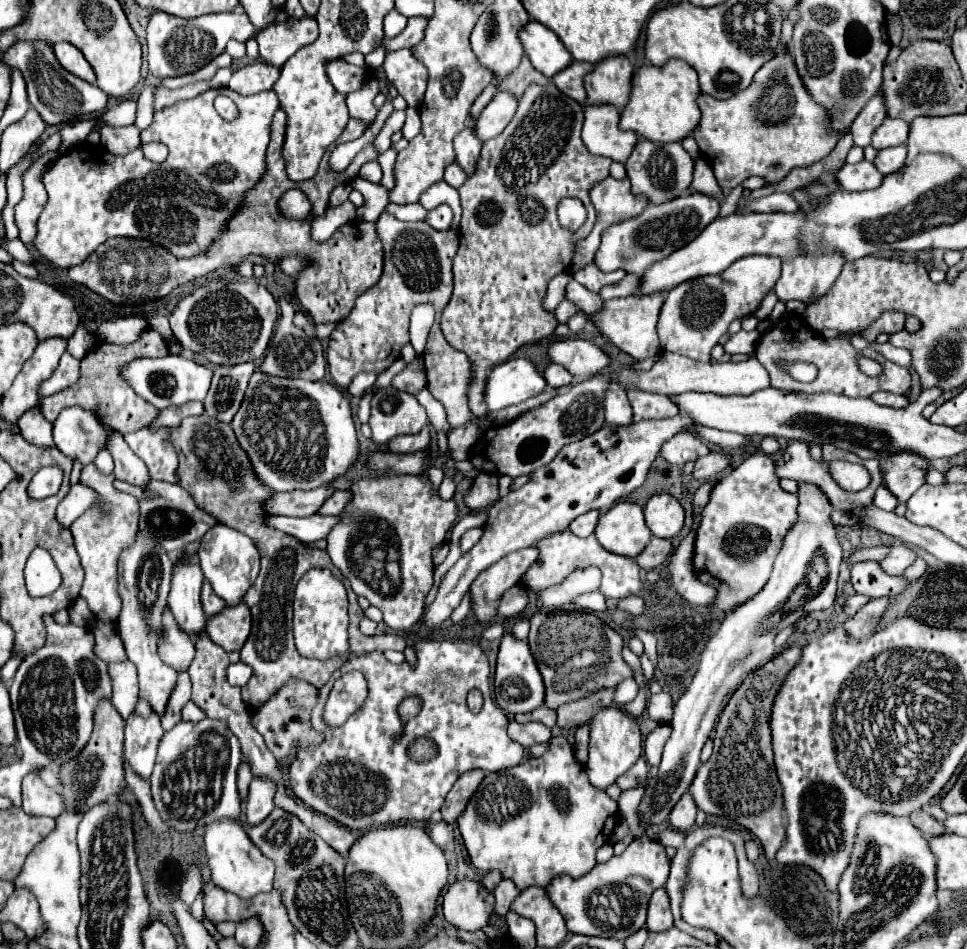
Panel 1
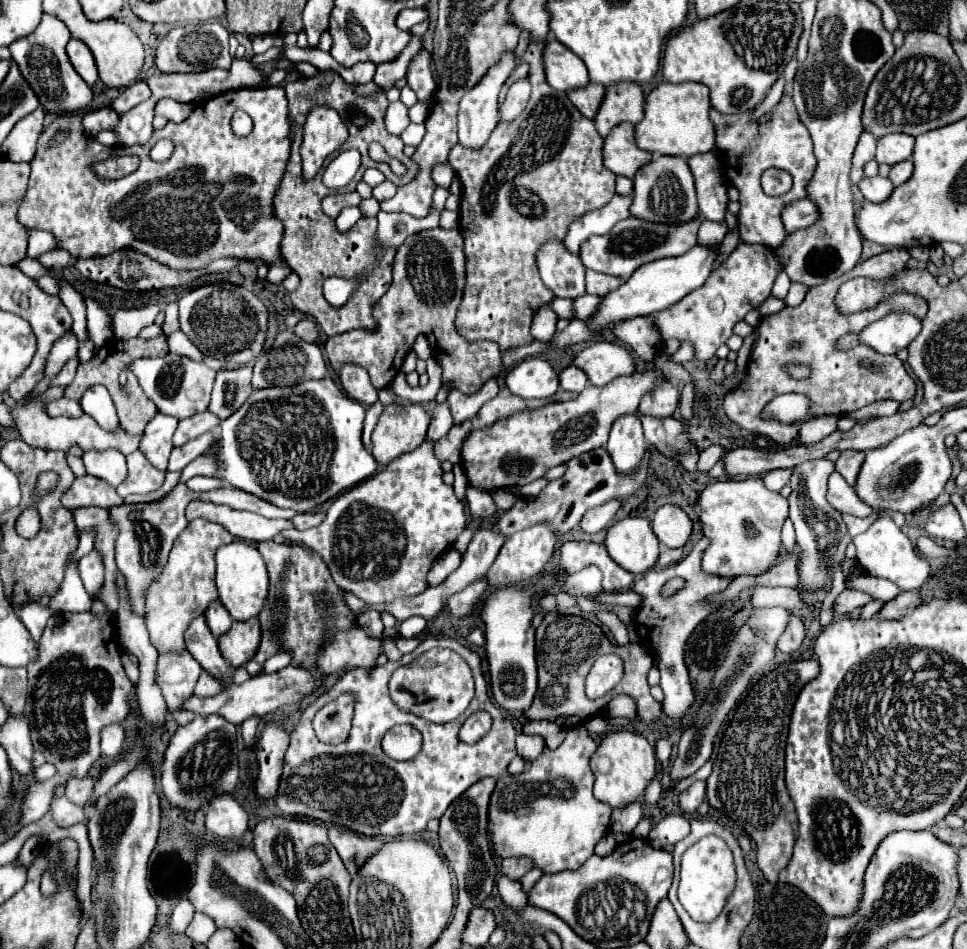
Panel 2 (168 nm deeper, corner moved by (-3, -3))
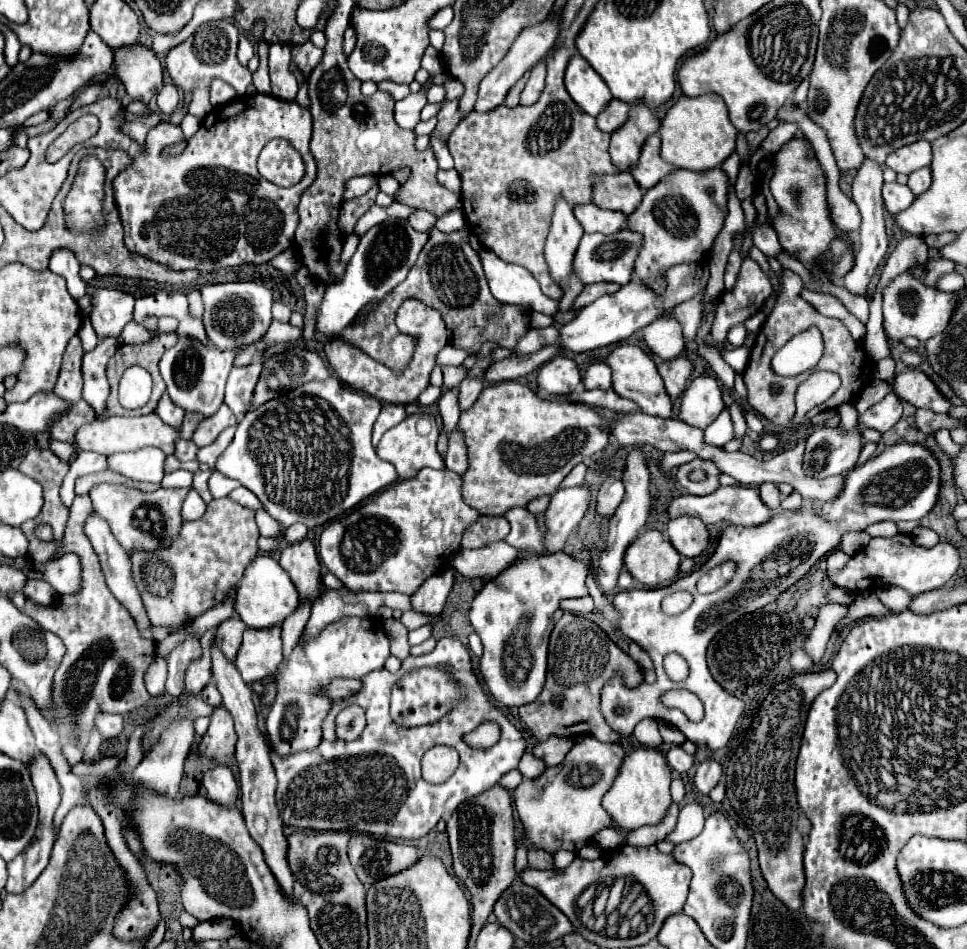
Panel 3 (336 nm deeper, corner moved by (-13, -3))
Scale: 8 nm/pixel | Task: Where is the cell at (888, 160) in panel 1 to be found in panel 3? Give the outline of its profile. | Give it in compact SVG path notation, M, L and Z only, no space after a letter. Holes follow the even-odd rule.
M923 167L923 169L917 169L909 175L909 181L907 181L909 189L919 195L923 191L927 191L927 187L931 185L931 169L929 167Z

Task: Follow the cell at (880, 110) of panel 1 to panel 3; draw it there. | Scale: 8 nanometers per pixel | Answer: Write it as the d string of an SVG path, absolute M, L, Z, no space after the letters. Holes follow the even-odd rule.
M865 157L861 169L857 171L853 179L853 203L859 207L861 213L861 231L859 231L859 247L855 255L855 265L849 271L849 275L843 277L843 285L857 295L863 295L867 291L869 279L873 277L877 265L887 253L887 235L885 235L885 221L883 221L883 199L881 199L881 185L883 185L883 165L875 159Z

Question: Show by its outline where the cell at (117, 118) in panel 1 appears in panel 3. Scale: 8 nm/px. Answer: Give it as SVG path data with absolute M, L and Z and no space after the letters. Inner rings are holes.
M207 21L195 29L195 33L173 47L167 53L167 71L173 77L173 81L183 89L183 91L192 91L192 99L187 105L187 113L203 119L213 110L209 99L209 83L215 77L221 77L239 95L247 93L247 87L251 85L251 71L249 67L243 67L237 59L237 35L239 29L233 23L227 21Z

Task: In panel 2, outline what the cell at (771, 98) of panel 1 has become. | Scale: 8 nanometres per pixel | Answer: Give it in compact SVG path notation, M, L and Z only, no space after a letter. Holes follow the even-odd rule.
M783 95L783 99L759 121L751 123L749 121L751 111L747 113L737 113L737 115L723 115L715 109L711 109L711 121L717 131L717 149L725 151L723 153L723 165L725 165L725 175L731 185L739 189L739 235L743 243L759 243L765 247L779 247L783 239L787 237L781 213L783 205L799 201L807 197L807 183L811 181L815 173L815 155L813 155L813 143L811 135L801 123L791 95ZM775 167L783 169L793 177L793 189L787 195L781 197L769 197L763 195L761 189L761 175L765 169Z

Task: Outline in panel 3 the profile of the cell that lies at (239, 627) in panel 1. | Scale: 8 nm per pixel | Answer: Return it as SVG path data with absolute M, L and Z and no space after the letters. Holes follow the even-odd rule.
M281 627L245 629L243 643L239 647L235 665L245 683L259 681L277 671L281 665Z

